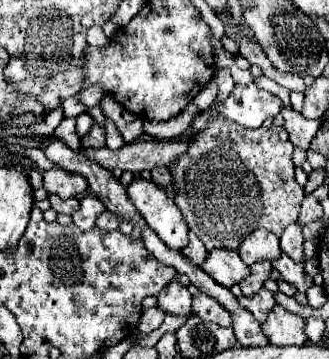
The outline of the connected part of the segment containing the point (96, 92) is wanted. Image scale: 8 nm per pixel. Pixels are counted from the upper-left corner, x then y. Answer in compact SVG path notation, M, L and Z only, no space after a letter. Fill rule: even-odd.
M91 85L91 87L87 87L85 91L79 93L79 103L83 103L85 107L95 107L95 105L101 103L103 97L105 97L103 87L99 87L99 85Z

